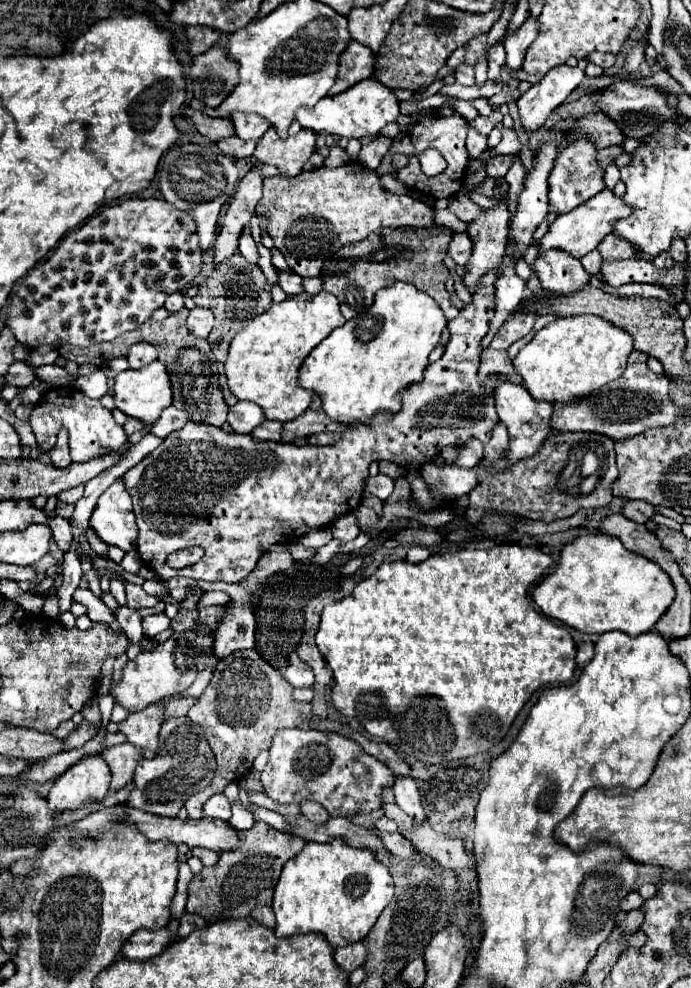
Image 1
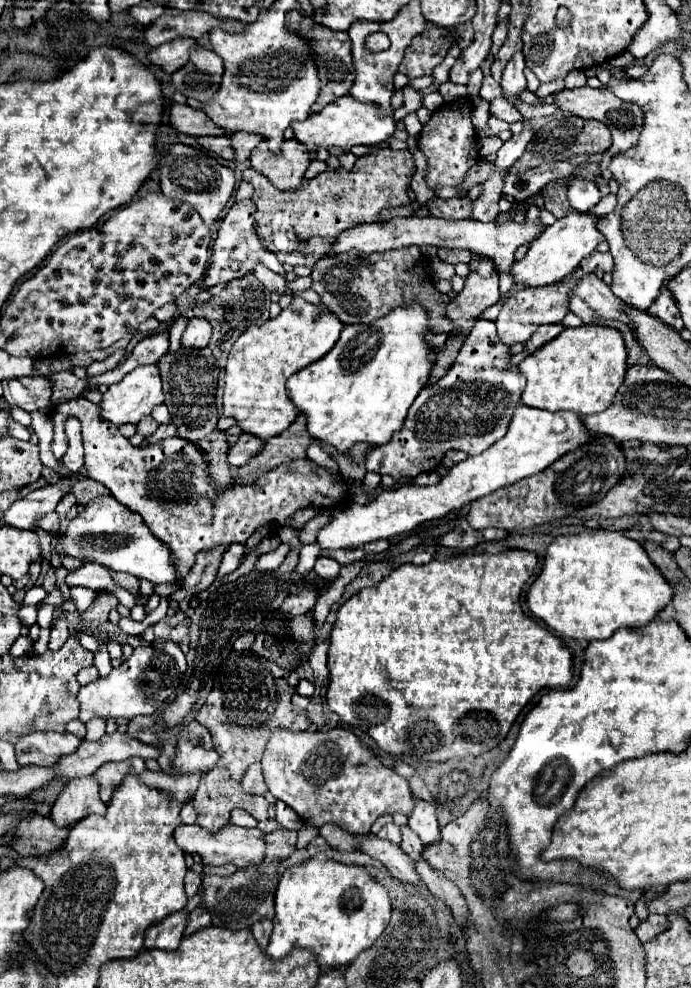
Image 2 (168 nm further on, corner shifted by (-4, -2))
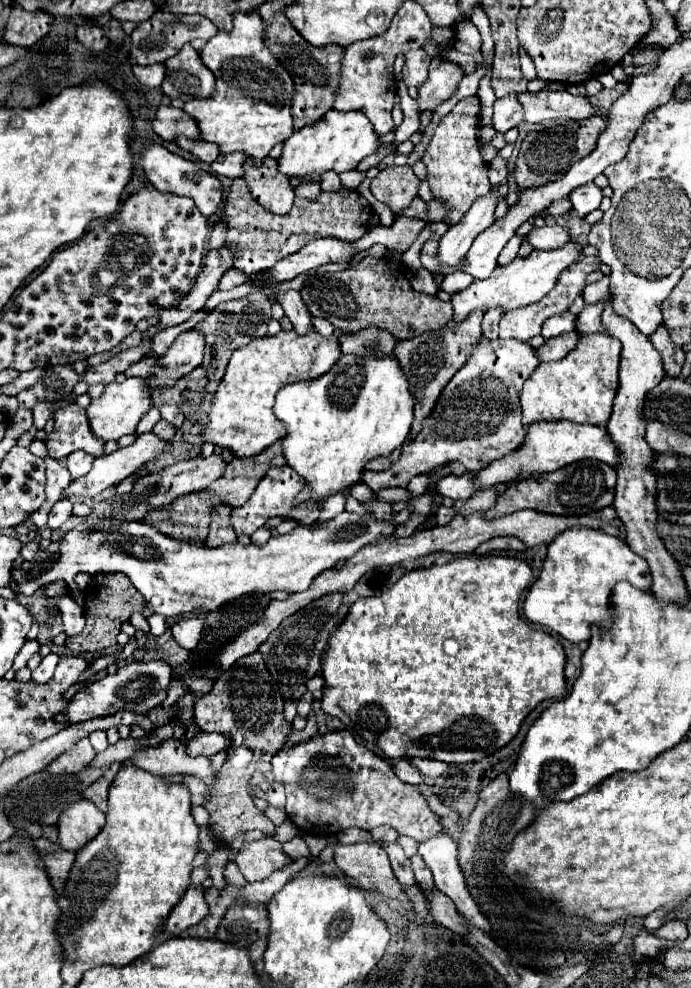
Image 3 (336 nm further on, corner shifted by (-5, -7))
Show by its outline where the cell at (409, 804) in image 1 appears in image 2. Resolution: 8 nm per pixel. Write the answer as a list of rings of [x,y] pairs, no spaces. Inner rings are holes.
[[[415,800],[413,816],[409,816],[409,828],[423,840],[423,844],[433,844],[441,838],[441,828],[437,824],[437,814],[433,804]]]

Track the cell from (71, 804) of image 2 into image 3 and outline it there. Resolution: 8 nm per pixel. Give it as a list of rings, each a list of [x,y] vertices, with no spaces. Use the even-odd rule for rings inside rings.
[[[74,801],[58,819],[58,841],[68,851],[78,851],[102,829],[106,817],[92,801]]]

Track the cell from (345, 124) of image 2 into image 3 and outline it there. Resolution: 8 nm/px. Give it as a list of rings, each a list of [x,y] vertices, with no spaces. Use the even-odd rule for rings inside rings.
[[[330,109],[322,117],[322,121],[294,131],[284,141],[284,151],[282,151],[282,157],[278,159],[278,165],[280,165],[280,171],[290,177],[306,177],[310,173],[322,175],[328,169],[342,173],[342,171],[356,169],[358,163],[364,157],[376,153],[378,147],[380,147],[380,137],[374,133],[374,125],[370,125],[364,113]]]

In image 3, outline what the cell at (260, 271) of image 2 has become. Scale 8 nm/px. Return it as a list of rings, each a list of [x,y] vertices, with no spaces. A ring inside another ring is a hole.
[[[298,291],[294,293],[278,293],[278,303],[282,305],[286,317],[292,321],[294,329],[302,335],[302,333],[308,333],[312,329],[312,323],[310,323],[310,313],[308,309],[304,307],[302,303],[302,297]]]

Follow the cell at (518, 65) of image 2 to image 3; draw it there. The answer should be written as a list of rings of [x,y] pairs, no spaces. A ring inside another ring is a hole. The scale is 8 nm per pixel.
[[[510,93],[494,103],[494,129],[504,133],[512,127],[516,127],[522,121],[522,105],[518,105],[518,95]]]

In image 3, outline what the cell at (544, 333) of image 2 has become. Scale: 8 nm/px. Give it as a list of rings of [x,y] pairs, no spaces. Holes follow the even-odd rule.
[[[572,313],[554,315],[554,317],[546,319],[546,323],[542,325],[542,337],[548,341],[562,333],[570,333],[570,331],[574,331],[574,321],[576,321],[576,317]]]

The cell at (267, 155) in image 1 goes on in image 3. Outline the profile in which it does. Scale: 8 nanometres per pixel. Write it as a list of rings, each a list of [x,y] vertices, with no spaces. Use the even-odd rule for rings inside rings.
[[[248,157],[244,161],[244,179],[248,181],[252,197],[268,211],[284,215],[292,209],[294,187],[290,177],[282,177],[278,173],[278,163],[272,157],[264,157],[262,161],[254,161]]]

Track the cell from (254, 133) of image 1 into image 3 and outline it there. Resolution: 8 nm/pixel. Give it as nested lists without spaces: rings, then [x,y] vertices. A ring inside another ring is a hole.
[[[222,153],[210,167],[214,175],[226,175],[226,177],[242,177],[244,175],[244,153]]]

